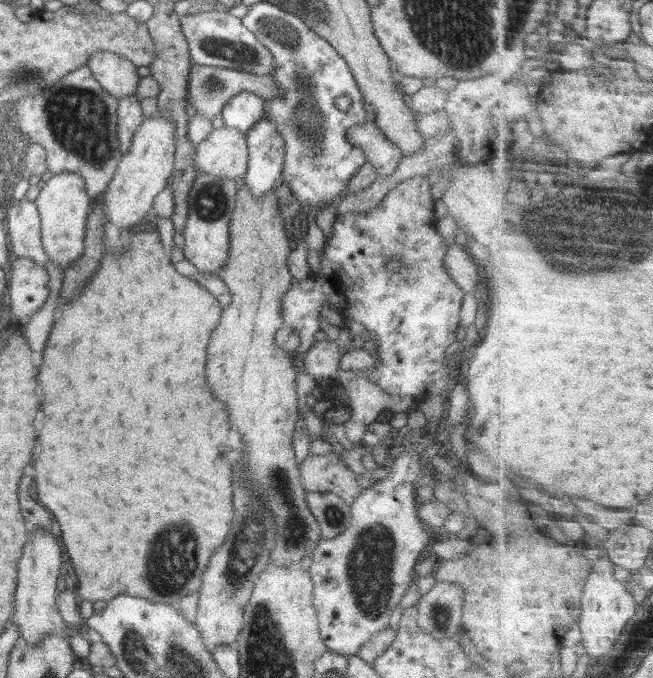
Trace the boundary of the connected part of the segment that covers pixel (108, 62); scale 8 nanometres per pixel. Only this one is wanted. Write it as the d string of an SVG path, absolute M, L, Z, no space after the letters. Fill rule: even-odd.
M97 51L87 65L101 87L117 100L132 96L137 91L140 79L137 66L124 56L110 51Z

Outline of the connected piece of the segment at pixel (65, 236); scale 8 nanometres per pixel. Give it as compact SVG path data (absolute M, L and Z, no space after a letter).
M72 172L54 174L41 188L35 203L41 218L41 238L44 251L58 266L62 267L65 264L70 266L71 262L84 251L87 218L93 205L84 180Z

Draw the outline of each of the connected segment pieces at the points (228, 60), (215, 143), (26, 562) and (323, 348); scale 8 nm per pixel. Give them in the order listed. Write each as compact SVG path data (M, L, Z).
M227 10L186 14L180 22L192 64L208 64L212 67L240 70L258 76L273 74L275 60L272 53L242 24L241 18L232 16Z
M216 128L196 147L198 172L237 183L247 172L249 149L245 135L234 128Z
M32 530L28 536L24 554L18 562L18 590L16 590L16 602L14 602L14 616L10 622L16 625L19 636L28 645L36 645L47 634L68 634L69 627L56 606L56 588L58 588L58 575L62 572L64 558L62 550L54 535L50 532Z
M335 340L315 342L306 350L305 369L314 380L336 379L343 350Z

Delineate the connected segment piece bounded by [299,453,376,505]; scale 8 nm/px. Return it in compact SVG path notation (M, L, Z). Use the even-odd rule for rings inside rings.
M335 453L308 456L299 465L301 481L307 492L333 492L346 504L370 488L375 479L354 473Z

